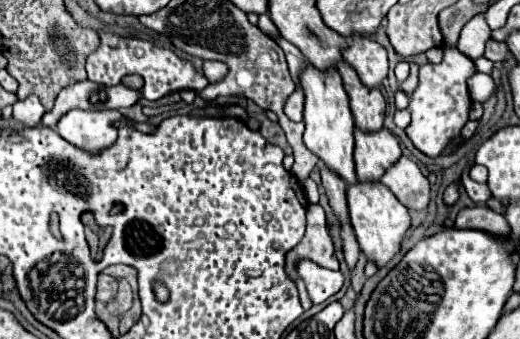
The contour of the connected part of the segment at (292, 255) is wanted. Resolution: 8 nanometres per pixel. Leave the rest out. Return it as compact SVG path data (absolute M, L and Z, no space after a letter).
M310 204L307 207L305 236L299 242L299 246L295 246L289 254L286 254L285 258L285 271L299 288L301 306L303 306L303 310L309 310L313 306L313 302L307 294L307 288L303 286L303 280L295 272L295 262L299 262L299 258L307 258L329 270L339 270L333 240L329 236L327 224L325 224L325 211L320 204Z

